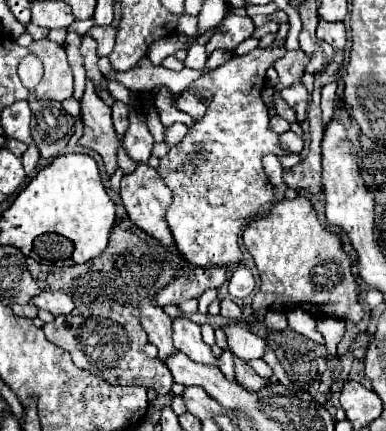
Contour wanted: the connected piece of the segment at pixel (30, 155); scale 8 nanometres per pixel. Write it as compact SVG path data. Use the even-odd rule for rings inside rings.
M31 143L29 147L27 147L27 151L23 153L23 167L25 167L25 173L27 175L31 175L33 171L35 171L35 167L37 167L37 163L39 163L39 149L35 147L35 143Z

